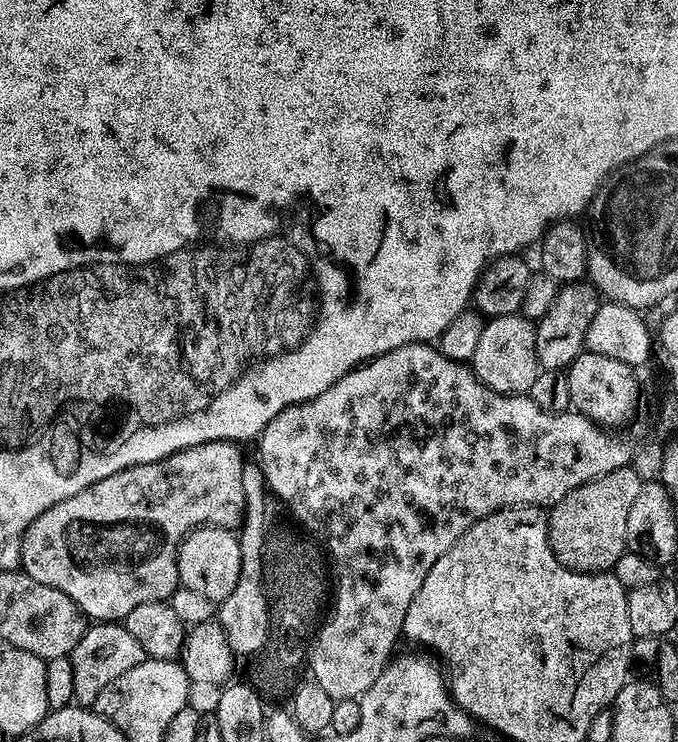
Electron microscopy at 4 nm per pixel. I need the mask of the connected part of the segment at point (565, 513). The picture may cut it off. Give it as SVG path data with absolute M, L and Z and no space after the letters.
M635 467L610 470L566 494L557 504L551 505L548 512L548 541L562 566L573 568L575 572L606 572L615 569L618 558L628 546L626 521L630 518L630 506L634 498L643 490L645 481L635 472Z

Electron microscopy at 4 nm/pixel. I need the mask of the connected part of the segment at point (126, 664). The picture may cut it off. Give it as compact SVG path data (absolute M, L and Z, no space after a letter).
M96 622L85 627L78 646L70 654L74 666L74 700L80 706L92 706L117 680L123 680L134 666L145 663L144 647L120 622Z

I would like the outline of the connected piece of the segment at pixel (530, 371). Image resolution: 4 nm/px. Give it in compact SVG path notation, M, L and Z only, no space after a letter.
M523 314L489 319L482 330L482 338L478 338L478 350L474 350L470 367L490 390L505 394L531 393L534 378L538 378L542 370L536 353L536 324Z

